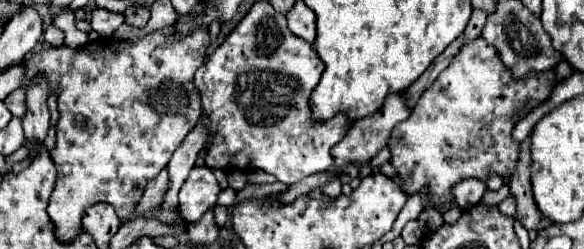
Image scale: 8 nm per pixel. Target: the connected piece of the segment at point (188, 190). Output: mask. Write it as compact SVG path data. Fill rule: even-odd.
M205 166L193 168L179 192L179 212L185 222L197 222L217 200L221 188Z

